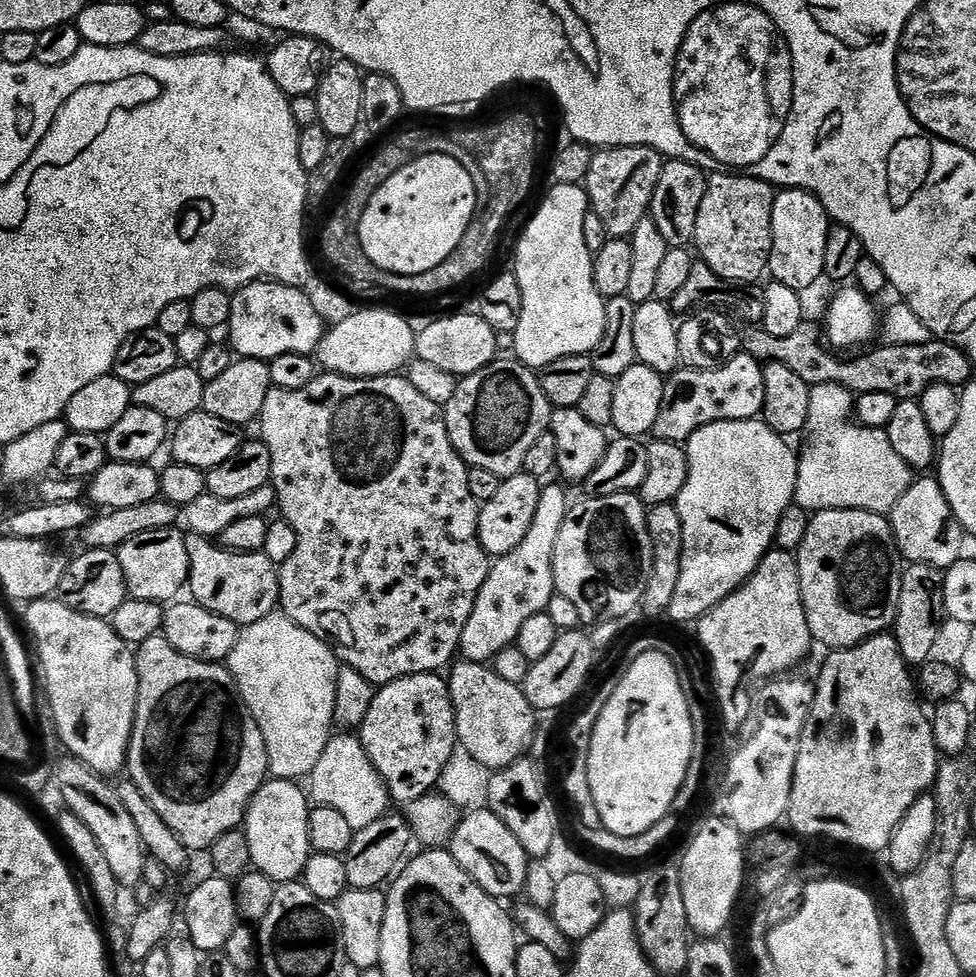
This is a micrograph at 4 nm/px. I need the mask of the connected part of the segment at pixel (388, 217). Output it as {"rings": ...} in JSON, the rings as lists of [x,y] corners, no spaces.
{"rings":[[[433,152],[428,156],[418,157],[402,170],[398,170],[398,174],[394,174],[394,178],[390,178],[390,182],[386,182],[386,186],[382,186],[378,194],[374,194],[374,198],[370,198],[364,213],[358,217],[358,239],[365,260],[372,263],[373,269],[381,272],[390,272],[393,269],[399,272],[420,272],[421,269],[430,268],[437,261],[443,260],[456,244],[456,240],[459,240],[472,211],[472,203],[472,184],[469,184],[468,176],[464,175],[456,163]]]}

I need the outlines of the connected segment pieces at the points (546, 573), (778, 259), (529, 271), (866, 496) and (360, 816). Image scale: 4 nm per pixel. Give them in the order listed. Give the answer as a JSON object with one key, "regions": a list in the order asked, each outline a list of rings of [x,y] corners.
{"regions":[[[[552,484],[549,488],[547,485],[541,491],[538,510],[534,514],[534,522],[530,526],[526,538],[522,538],[522,542],[514,550],[510,550],[510,554],[499,557],[489,567],[486,582],[478,594],[474,610],[466,622],[466,630],[462,630],[459,655],[463,659],[473,660],[475,664],[488,664],[495,661],[496,656],[502,654],[502,650],[515,645],[522,626],[526,626],[526,622],[530,622],[530,618],[534,618],[534,614],[545,611],[552,597],[557,595],[556,579],[554,578],[554,546],[558,542],[558,530],[562,530],[562,522],[566,518],[569,507],[570,499],[568,500],[567,494],[558,485]]],[[[802,188],[777,191],[772,202],[772,253],[768,259],[771,279],[797,290],[805,290],[822,280],[829,227],[830,217],[820,205],[819,196]]],[[[556,184],[516,244],[514,271],[522,290],[522,318],[518,318],[518,330],[515,332],[516,359],[530,369],[545,368],[550,362],[558,362],[558,358],[589,355],[596,351],[598,342],[602,342],[602,334],[606,330],[606,300],[596,289],[592,269],[594,254],[586,250],[586,237],[582,235],[588,211],[588,193],[581,185]]],[[[840,384],[811,387],[806,429],[811,437],[798,458],[794,501],[805,513],[815,514],[831,508],[861,508],[888,514],[914,483],[914,470],[895,453],[887,431],[853,422],[854,411],[853,393]]],[[[333,735],[326,750],[322,750],[322,758],[318,758],[318,766],[314,766],[310,783],[311,799],[321,808],[338,810],[338,814],[342,814],[354,829],[365,828],[370,826],[370,822],[378,822],[378,818],[389,815],[388,787],[370,762],[359,735]]]]}

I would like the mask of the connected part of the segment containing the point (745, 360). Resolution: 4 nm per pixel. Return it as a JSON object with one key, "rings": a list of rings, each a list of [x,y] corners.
{"rings":[[[737,354],[721,363],[718,368],[702,370],[701,368],[681,367],[671,373],[664,382],[662,410],[658,410],[658,422],[654,422],[651,435],[658,440],[674,442],[684,446],[694,433],[702,426],[727,420],[754,420],[764,411],[766,402],[766,382],[764,381],[764,364],[754,357]]]}

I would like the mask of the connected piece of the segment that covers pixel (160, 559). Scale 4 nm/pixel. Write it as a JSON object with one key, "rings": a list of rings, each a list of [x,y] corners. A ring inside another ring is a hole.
{"rings":[[[179,527],[163,528],[162,530],[150,530],[146,534],[138,534],[130,538],[118,549],[122,574],[126,578],[128,595],[133,600],[155,600],[157,602],[172,602],[177,599],[180,591],[185,591],[190,580],[190,569],[188,567],[188,541],[185,533],[179,532]]]}

